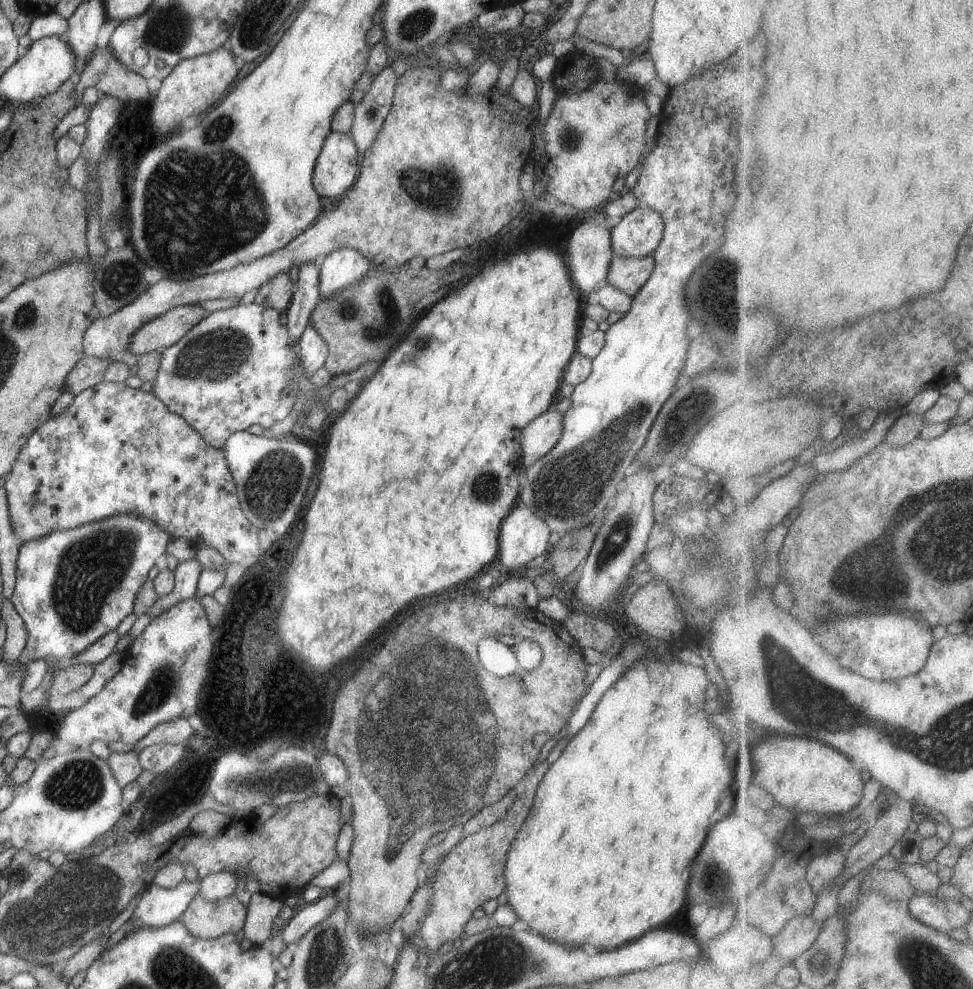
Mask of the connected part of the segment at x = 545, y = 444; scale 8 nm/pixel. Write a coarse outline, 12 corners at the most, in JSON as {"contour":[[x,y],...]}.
{"contour":[[562,407],[522,430],[522,459],[536,462],[558,442]]}

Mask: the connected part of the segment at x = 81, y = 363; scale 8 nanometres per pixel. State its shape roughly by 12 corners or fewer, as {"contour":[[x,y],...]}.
{"contour":[[84,357],[66,376],[76,396],[104,381],[114,360]]}

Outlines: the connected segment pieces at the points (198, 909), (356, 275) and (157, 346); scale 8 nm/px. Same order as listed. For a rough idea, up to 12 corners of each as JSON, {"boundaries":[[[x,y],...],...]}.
{"boundaries":[[[197,894],[179,921],[200,939],[235,934],[247,908],[235,895]],[[354,248],[330,252],[320,267],[320,295],[342,292],[372,264]],[[182,305],[132,332],[130,352],[162,351],[204,318]]]}

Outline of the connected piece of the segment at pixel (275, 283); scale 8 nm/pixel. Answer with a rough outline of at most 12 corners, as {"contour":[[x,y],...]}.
{"contour":[[288,272],[260,287],[255,302],[282,314],[295,291]]}

